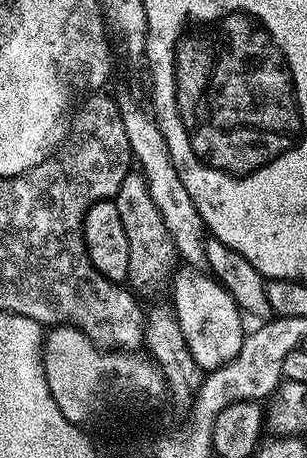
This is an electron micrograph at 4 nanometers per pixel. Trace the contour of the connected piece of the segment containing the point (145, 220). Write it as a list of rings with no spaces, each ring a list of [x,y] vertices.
[[[129,172],[125,180],[121,180],[121,188],[115,193],[113,201],[117,204],[117,213],[121,216],[121,224],[125,224],[125,236],[129,240],[129,276],[127,282],[136,295],[159,294],[171,286],[175,277],[179,253],[175,251],[175,241],[165,228],[165,220],[161,220],[161,212],[157,212],[157,204],[153,204],[153,196],[147,191],[147,182],[142,173]]]

